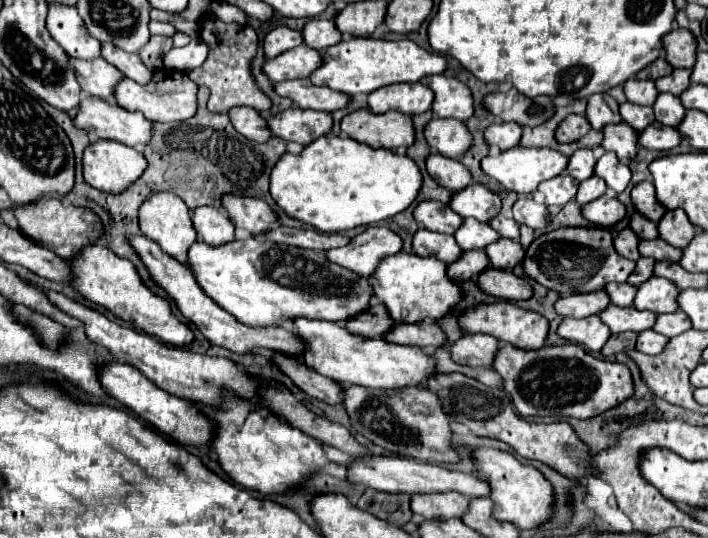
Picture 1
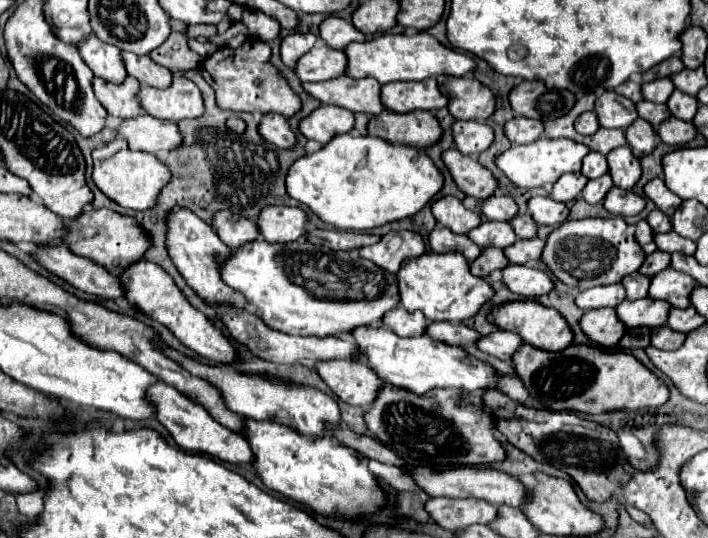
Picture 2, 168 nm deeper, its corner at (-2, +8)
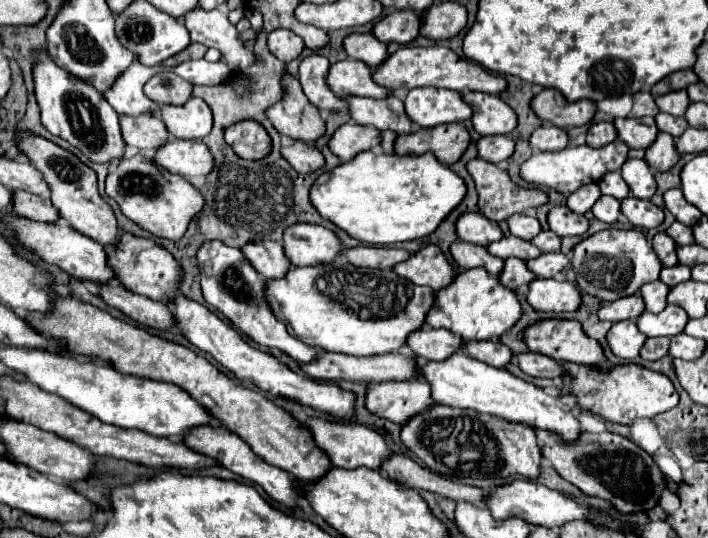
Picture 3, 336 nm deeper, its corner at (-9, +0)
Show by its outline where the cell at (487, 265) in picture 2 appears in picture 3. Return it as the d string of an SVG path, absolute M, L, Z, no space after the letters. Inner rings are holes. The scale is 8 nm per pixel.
M506 258L504 260L504 268L498 274L498 280L502 286L514 290L520 284L528 284L530 280L534 280L536 276L526 268L526 264L520 258Z

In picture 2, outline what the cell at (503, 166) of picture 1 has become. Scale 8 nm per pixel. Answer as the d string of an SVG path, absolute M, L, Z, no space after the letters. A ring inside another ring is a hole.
M541 138L537 142L531 142L527 146L511 146L507 152L497 156L497 166L505 172L505 176L521 188L537 188L537 186L553 186L561 174L567 172L579 172L581 170L581 160L591 152L589 146L579 144L575 140L551 140L551 138Z

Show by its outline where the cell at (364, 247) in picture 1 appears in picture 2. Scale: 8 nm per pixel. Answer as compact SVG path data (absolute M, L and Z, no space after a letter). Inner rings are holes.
M403 230L403 232L389 232L387 236L381 238L379 244L359 248L357 252L359 256L379 264L387 272L399 272L405 260L423 256L427 248L425 248L425 240L417 232Z

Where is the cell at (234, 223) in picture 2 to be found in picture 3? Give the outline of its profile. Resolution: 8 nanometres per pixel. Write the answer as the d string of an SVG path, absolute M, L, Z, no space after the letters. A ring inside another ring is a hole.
M250 242L242 246L242 254L264 278L284 276L286 268L290 268L290 260L286 258L280 242Z

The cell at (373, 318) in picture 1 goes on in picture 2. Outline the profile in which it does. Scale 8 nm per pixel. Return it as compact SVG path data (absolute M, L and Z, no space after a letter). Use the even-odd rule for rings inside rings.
M397 306L385 314L383 324L389 326L401 338L413 338L425 334L429 320L423 316L423 312L407 312L401 306Z

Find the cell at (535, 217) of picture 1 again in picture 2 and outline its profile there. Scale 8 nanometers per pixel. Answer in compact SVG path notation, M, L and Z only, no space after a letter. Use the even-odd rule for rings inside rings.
M535 196L529 200L529 212L537 224L549 224L559 226L567 220L569 208L561 202L555 202L547 196Z

